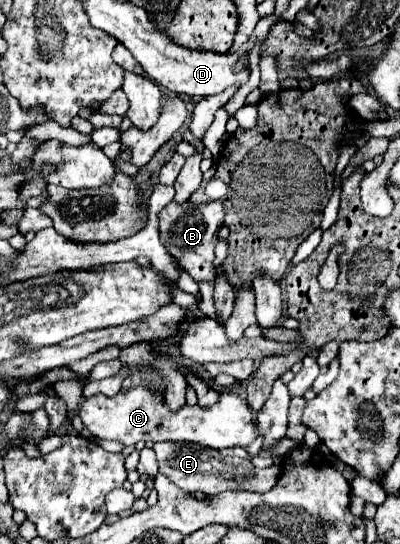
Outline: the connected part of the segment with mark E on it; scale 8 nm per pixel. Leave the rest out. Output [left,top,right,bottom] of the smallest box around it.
[153,443,281,497]

